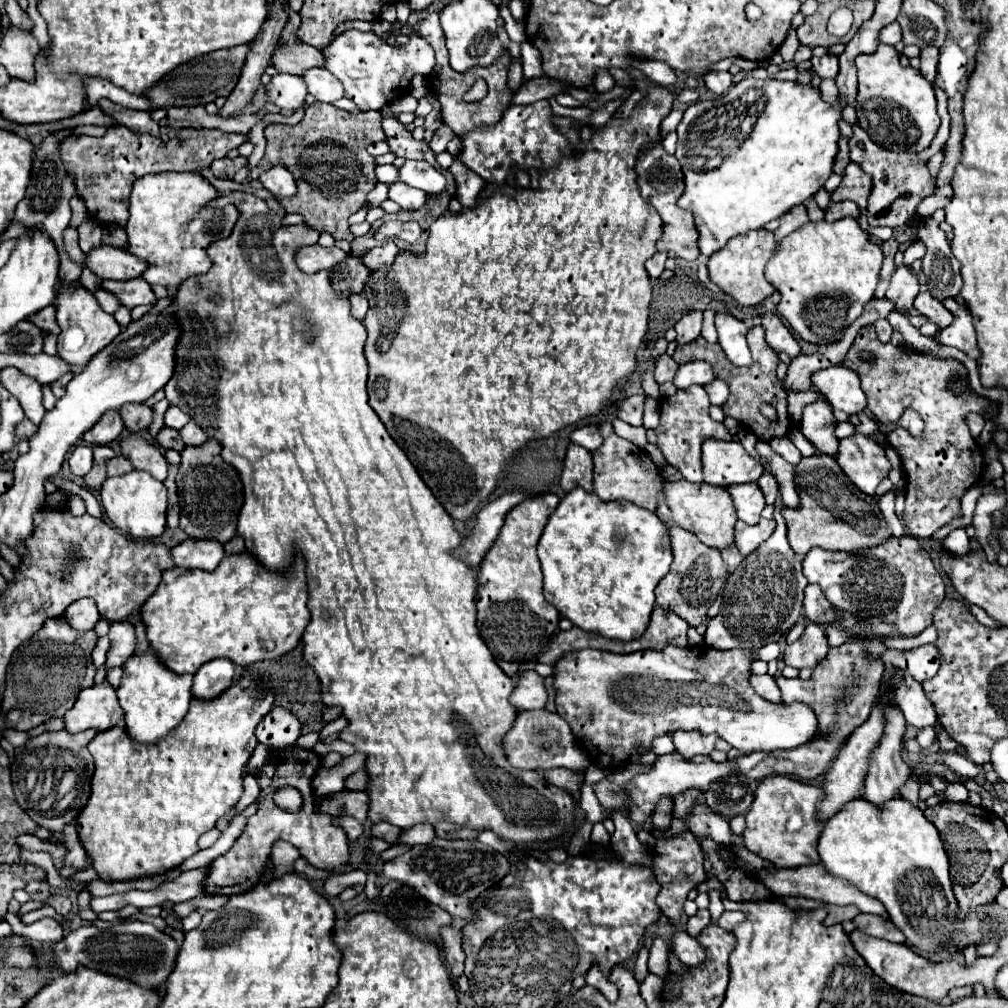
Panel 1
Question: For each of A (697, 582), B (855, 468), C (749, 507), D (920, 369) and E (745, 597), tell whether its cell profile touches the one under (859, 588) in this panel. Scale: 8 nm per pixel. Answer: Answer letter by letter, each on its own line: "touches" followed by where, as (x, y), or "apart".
A: apart
B: apart
C: apart
D: touches (914, 537)
E: touches (803, 572)

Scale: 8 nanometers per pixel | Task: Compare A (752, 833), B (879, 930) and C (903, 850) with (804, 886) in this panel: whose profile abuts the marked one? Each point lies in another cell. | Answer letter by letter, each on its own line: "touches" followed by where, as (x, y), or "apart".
A: touches (798, 867)
B: touches (874, 914)
C: touches (855, 888)

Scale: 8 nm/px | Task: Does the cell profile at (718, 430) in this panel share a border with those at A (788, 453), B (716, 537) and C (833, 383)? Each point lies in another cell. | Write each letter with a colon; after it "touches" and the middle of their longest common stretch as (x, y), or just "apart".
A: apart
B: touches (692, 481)
C: apart

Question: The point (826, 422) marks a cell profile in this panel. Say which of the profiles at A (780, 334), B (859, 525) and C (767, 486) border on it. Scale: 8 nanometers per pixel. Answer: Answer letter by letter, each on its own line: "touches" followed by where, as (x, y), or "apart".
A: apart
B: touches (825, 454)
C: apart

